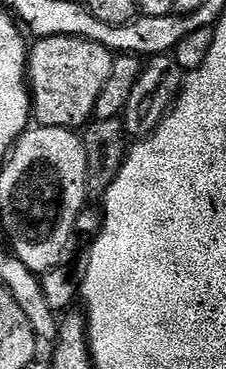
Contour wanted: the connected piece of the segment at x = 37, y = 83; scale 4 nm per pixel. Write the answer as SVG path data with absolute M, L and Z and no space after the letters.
M87 38L37 39L28 50L28 86L32 91L32 114L37 125L73 131L85 127L95 117L97 101L112 76L114 60L115 55L107 46Z

